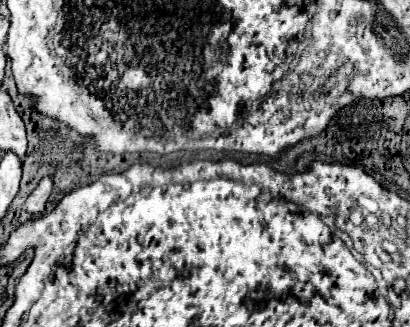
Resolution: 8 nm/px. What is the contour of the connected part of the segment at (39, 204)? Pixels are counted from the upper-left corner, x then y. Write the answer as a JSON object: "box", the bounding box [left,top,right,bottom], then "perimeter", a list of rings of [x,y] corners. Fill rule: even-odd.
{"box":[26,178,54,214],"perimeter":[[[42,178],[42,180],[38,182],[38,186],[34,188],[34,192],[32,192],[32,194],[28,196],[28,200],[26,200],[26,210],[28,210],[30,214],[42,214],[42,212],[44,212],[46,200],[48,200],[48,196],[50,196],[50,192],[52,192],[52,186],[54,186],[52,178]]]}

